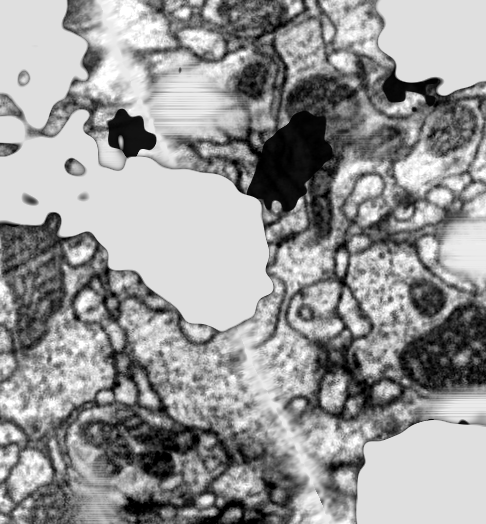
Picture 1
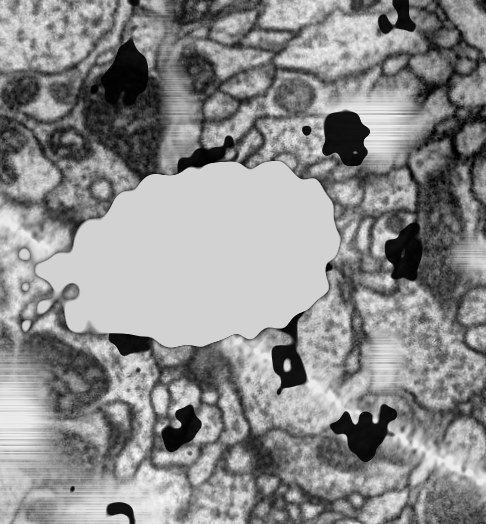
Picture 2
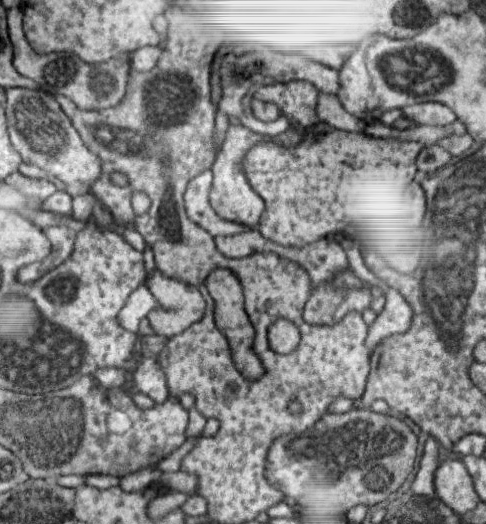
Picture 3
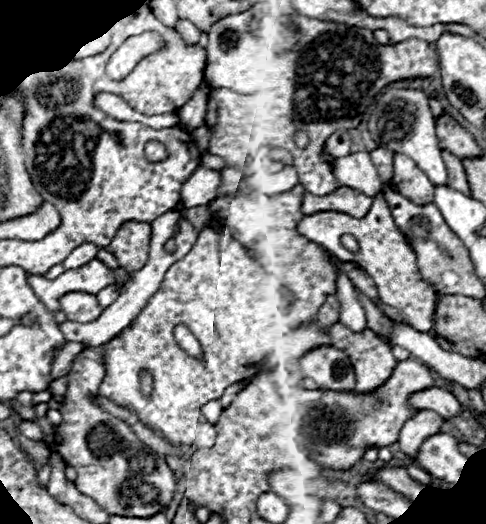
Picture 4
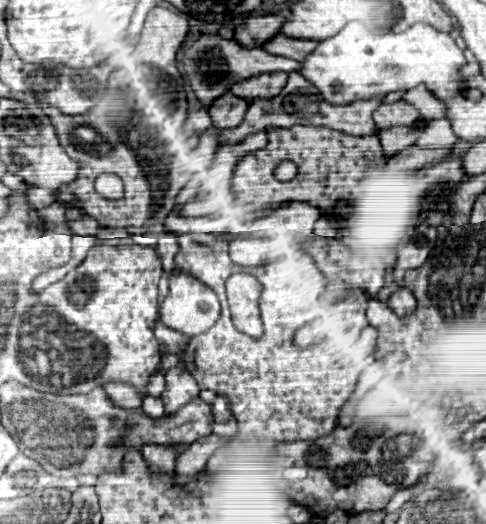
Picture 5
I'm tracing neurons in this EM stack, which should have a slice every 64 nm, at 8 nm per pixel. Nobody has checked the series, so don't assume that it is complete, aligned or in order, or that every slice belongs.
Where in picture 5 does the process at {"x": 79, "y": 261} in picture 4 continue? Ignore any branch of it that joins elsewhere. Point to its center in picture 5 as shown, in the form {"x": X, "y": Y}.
{"x": 157, "y": 382}

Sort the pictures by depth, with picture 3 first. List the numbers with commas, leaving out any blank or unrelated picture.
3, 1, 5, 2, 4

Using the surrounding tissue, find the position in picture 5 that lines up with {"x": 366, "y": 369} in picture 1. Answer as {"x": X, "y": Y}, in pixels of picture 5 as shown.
{"x": 142, "y": 365}

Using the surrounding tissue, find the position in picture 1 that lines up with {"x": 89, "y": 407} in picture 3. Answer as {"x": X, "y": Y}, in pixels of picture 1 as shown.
{"x": 399, "y": 415}

